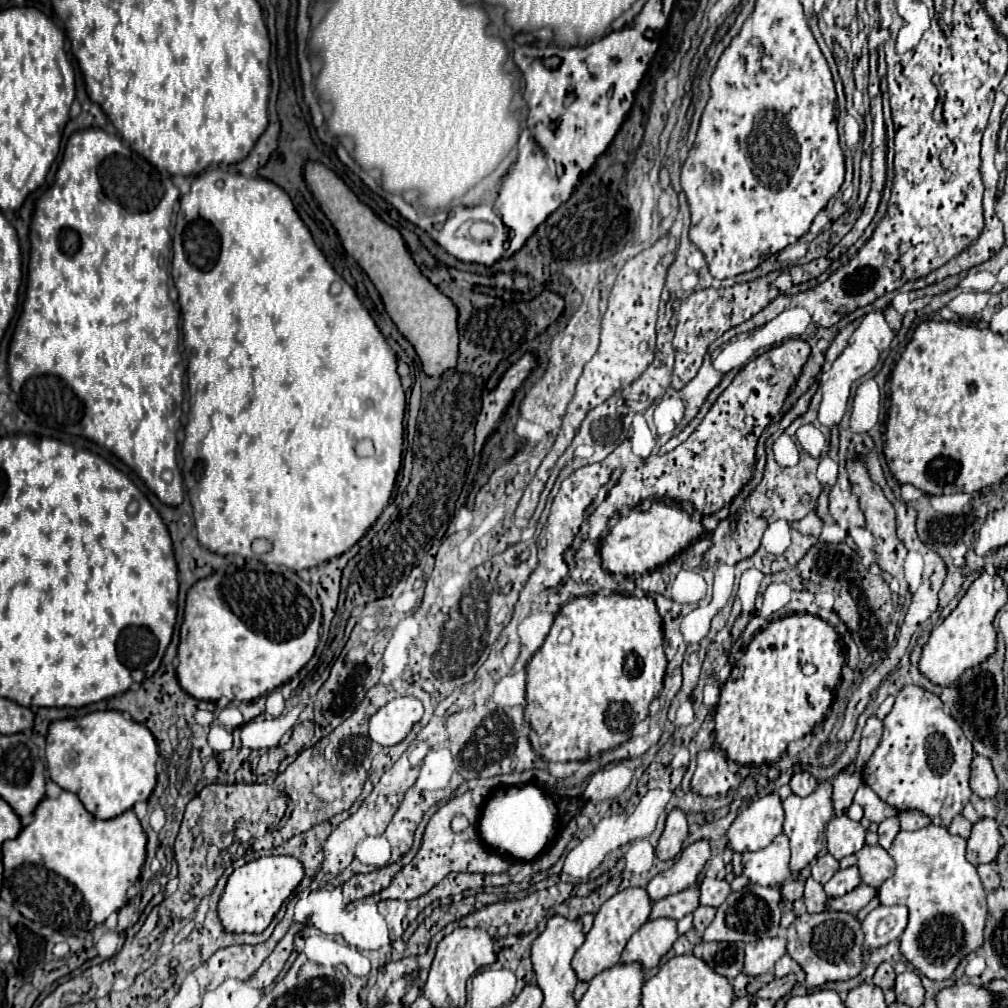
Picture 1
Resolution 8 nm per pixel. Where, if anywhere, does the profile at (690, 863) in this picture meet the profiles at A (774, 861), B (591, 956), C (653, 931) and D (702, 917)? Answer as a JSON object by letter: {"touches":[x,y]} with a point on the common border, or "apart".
{"A":"apart","B":{"touches":[647,895]},"C":"apart","D":"apart"}

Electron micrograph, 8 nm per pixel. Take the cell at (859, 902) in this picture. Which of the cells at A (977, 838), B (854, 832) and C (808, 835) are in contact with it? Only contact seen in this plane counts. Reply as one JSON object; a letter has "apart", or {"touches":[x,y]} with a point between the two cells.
{"A":"apart","B":"apart","C":"apart"}

